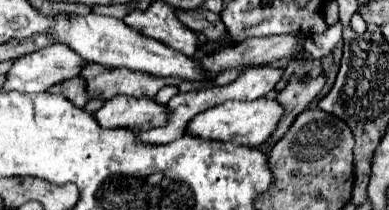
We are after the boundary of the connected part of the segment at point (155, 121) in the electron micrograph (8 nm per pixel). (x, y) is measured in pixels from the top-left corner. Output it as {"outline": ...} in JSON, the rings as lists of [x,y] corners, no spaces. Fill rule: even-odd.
{"outline":[[[114,96],[112,100],[104,102],[104,106],[98,108],[92,116],[102,128],[128,128],[132,132],[142,132],[154,126],[162,126],[168,112],[152,98]]]}

